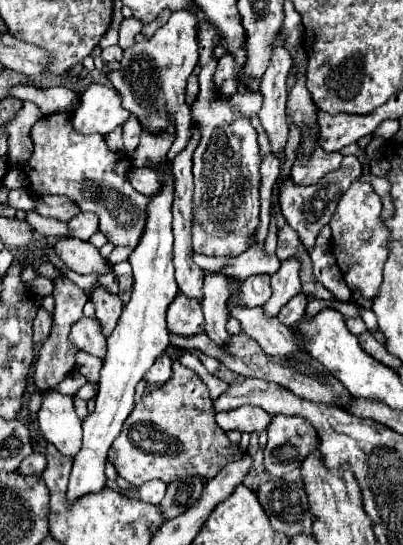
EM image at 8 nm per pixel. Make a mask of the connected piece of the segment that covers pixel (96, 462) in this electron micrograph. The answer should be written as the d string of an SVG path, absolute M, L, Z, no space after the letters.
M156 171L164 183L162 191L152 197L148 205L148 223L138 247L130 255L130 265L134 271L134 291L124 307L124 313L108 337L108 353L104 357L104 367L100 371L100 389L96 395L96 409L90 417L84 419L84 443L80 453L74 457L72 477L68 483L66 499L74 503L82 495L98 493L106 487L106 455L114 439L120 435L122 423L134 409L134 389L138 381L152 367L154 359L166 351L170 345L168 327L166 327L166 309L178 295L178 285L174 279L172 263L172 199L174 199L174 181L170 175Z

